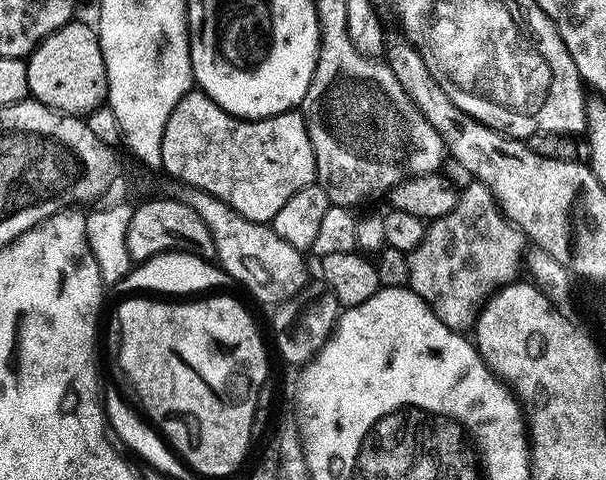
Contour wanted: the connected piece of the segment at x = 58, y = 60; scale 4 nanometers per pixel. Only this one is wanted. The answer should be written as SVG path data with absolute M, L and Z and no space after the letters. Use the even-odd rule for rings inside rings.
M70 21L57 31L52 31L27 59L27 79L29 81L29 94L38 103L61 112L62 115L88 116L89 112L106 102L109 94L107 69L101 52L101 40L92 26L85 23Z

